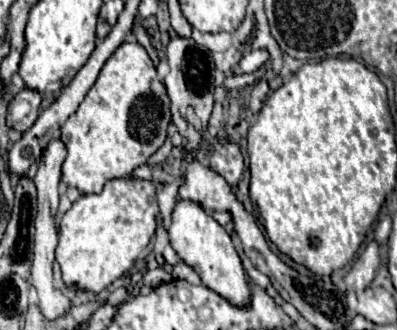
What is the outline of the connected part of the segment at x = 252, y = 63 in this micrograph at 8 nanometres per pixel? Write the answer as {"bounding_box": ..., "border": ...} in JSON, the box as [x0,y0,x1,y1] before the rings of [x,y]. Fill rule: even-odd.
{"bounding_box":[236,50,268,74],"border":[[[252,50],[248,54],[244,54],[244,58],[238,62],[238,68],[236,68],[236,74],[250,74],[250,72],[256,72],[264,62],[268,60],[268,52],[260,52],[260,50]]]}

